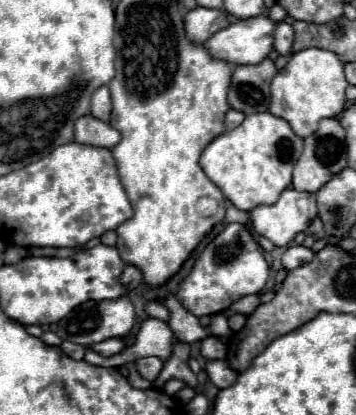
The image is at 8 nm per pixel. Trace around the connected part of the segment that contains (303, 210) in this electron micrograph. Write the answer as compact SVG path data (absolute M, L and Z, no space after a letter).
M287 187L277 203L259 205L249 211L249 217L259 235L281 247L291 243L297 233L309 227L317 217L317 205L311 193L299 193L293 187Z

